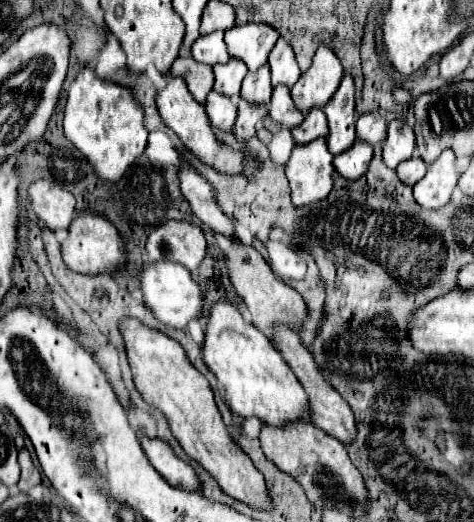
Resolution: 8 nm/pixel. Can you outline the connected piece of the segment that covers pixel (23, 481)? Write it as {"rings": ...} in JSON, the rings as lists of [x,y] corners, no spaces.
{"rings":[[[26,447],[20,449],[18,461],[20,461],[20,467],[22,467],[22,475],[20,475],[18,487],[20,487],[20,491],[26,493],[32,485],[40,483],[40,469],[34,465],[34,461],[32,461],[32,457],[30,457],[30,451],[28,451]]]}

